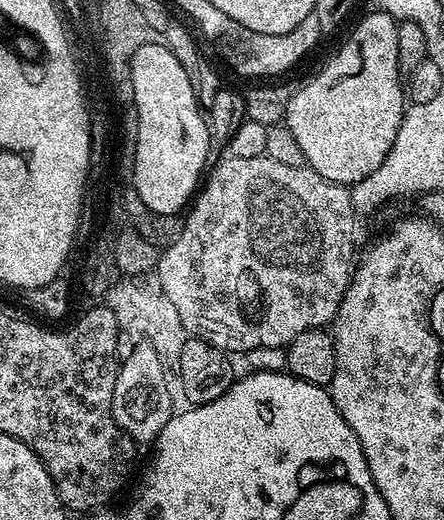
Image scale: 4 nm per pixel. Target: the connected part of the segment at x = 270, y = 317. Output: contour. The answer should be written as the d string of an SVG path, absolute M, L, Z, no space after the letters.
M226 156L217 166L208 170L191 208L184 214L186 225L184 237L166 254L161 266L161 276L165 290L169 293L173 303L180 310L185 325L189 329L197 330L198 338L213 345L226 354L249 353L252 349L277 349L288 346L295 339L295 335L303 335L308 329L320 329L332 322L337 314L339 303L343 295L349 290L351 270L355 265L353 257L353 228L358 218L353 212L351 195L346 186L331 183L323 179L311 168L286 167L283 163L275 163L270 157L256 157L255 159L235 159Z

